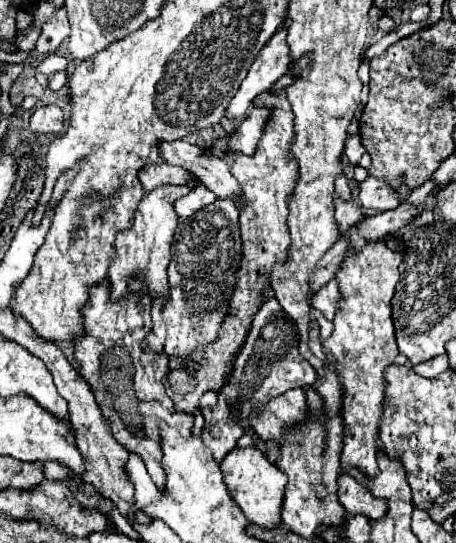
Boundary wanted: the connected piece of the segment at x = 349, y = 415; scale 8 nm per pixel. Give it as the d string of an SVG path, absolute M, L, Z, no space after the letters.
M378 239L360 249L348 245L348 251L336 271L336 281L340 287L342 299L338 301L334 315L334 331L328 339L322 341L322 347L334 357L336 371L346 389L344 399L344 447L340 453L340 465L344 469L360 469L370 477L378 469L378 423L380 411L384 411L384 369L394 363L398 355L394 325L392 325L392 307L390 299L394 287L400 279L398 265L402 263L402 253L388 249L386 239Z

